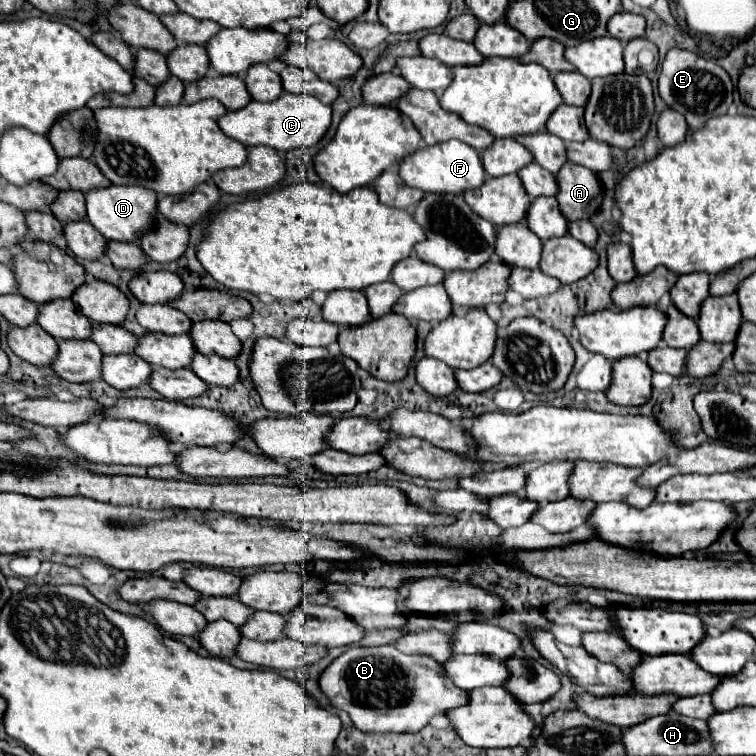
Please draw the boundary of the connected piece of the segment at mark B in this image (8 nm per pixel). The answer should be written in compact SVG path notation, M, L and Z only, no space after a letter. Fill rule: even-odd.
M392 645L350 647L322 671L318 683L330 703L348 711L364 733L416 733L426 727L432 715L468 703L468 691L458 689L442 675L440 663L422 655L400 653Z

